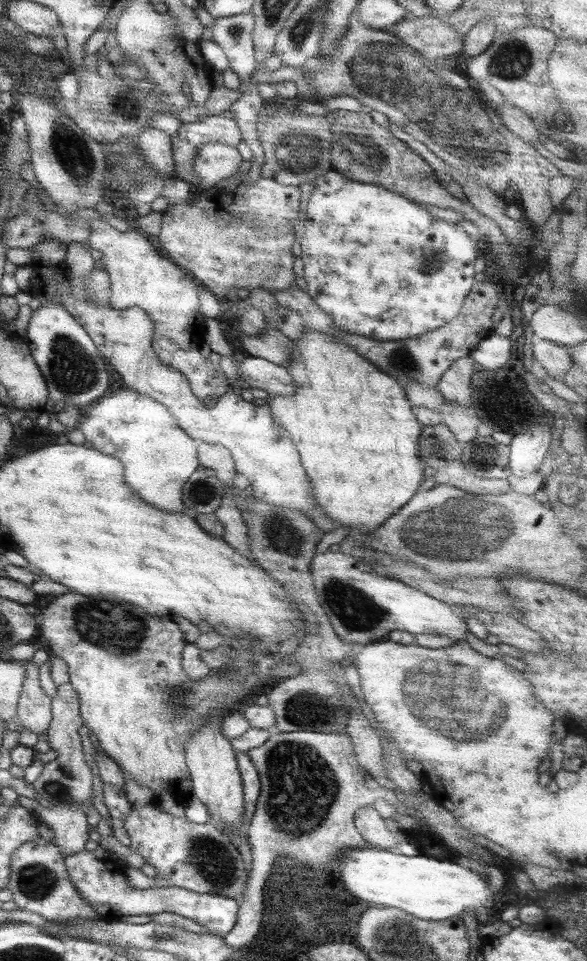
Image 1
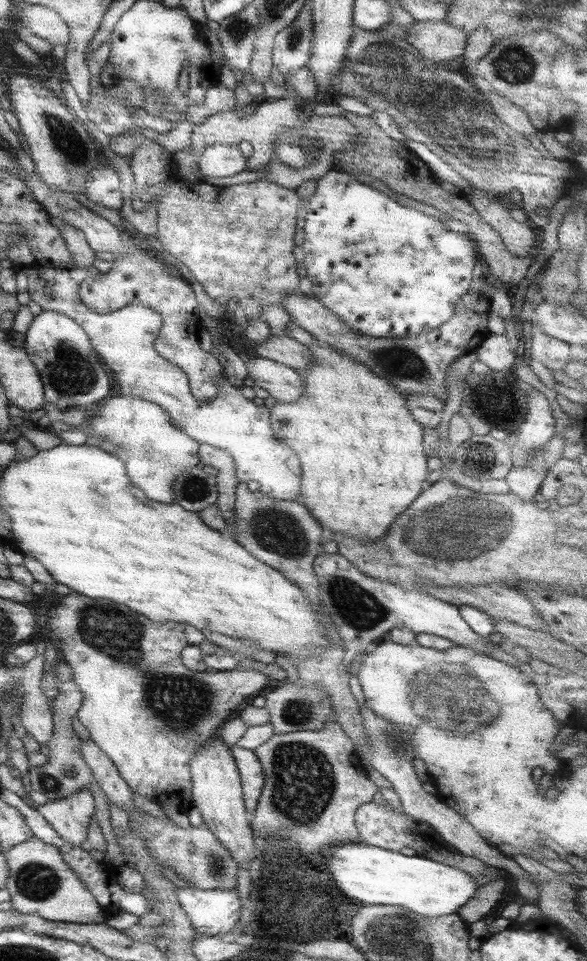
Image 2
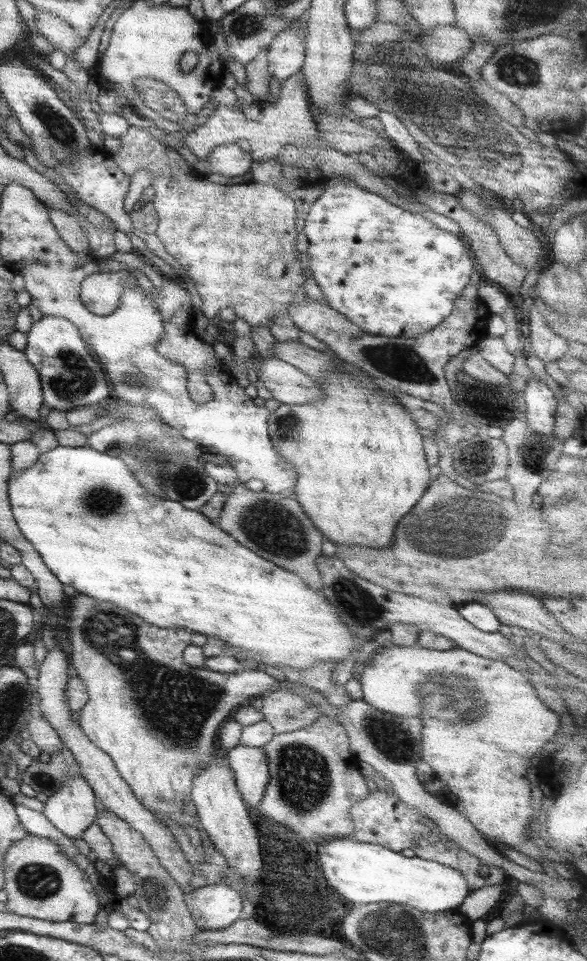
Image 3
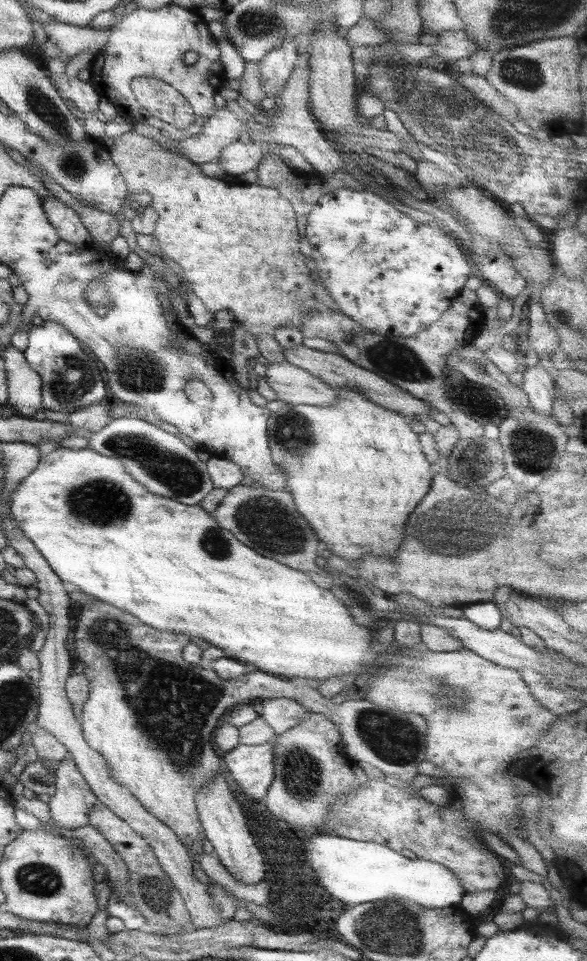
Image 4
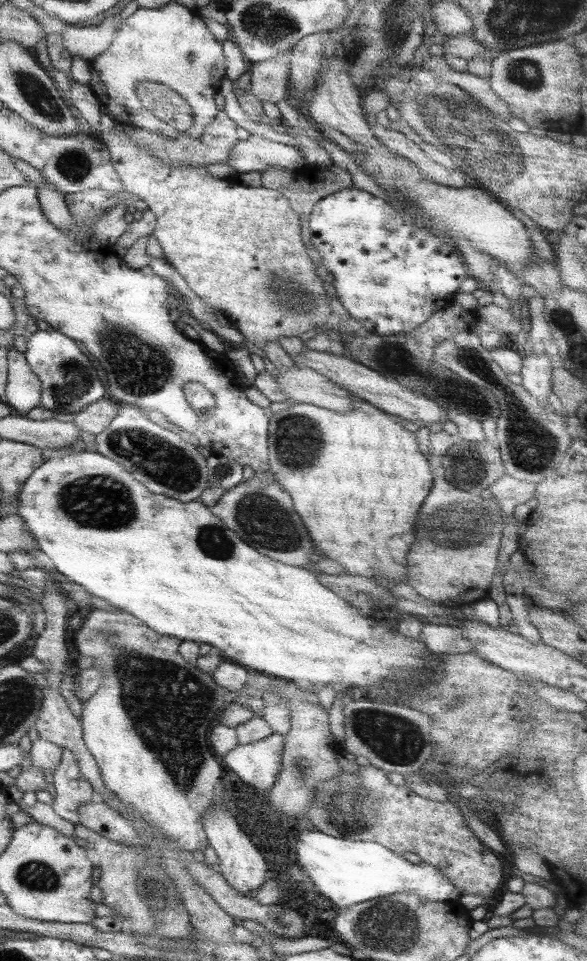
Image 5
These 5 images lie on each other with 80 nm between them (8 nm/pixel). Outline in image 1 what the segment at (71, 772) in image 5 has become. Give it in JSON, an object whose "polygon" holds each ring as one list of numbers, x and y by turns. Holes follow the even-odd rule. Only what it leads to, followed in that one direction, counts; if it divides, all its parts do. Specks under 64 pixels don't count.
{"polygon":[[13,795,13,798,21,807,34,814,42,827,52,830,52,843,57,846,63,857,84,849,91,829,85,821,85,811,92,805,91,798,85,799,76,807,67,805,44,807,35,799,20,795]]}

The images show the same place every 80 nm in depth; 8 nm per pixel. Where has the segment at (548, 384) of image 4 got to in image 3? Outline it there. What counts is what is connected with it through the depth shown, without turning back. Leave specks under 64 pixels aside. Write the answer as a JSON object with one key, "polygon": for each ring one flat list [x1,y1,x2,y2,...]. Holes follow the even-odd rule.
{"polygon":[[533,375,523,388,524,413,527,428,531,434,547,436,554,427,554,408,557,400,551,390]]}

